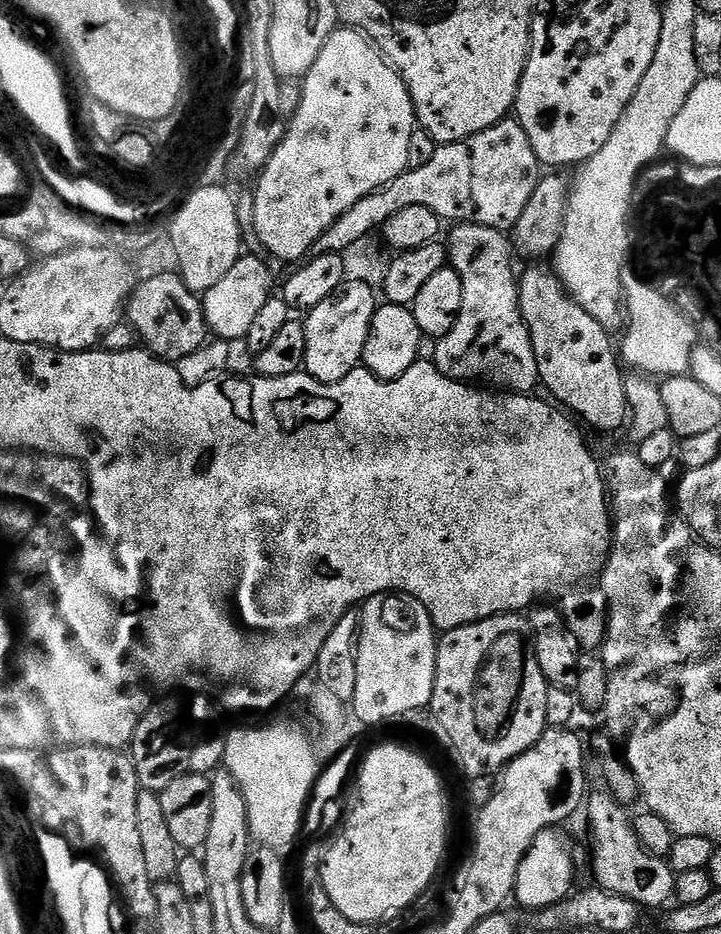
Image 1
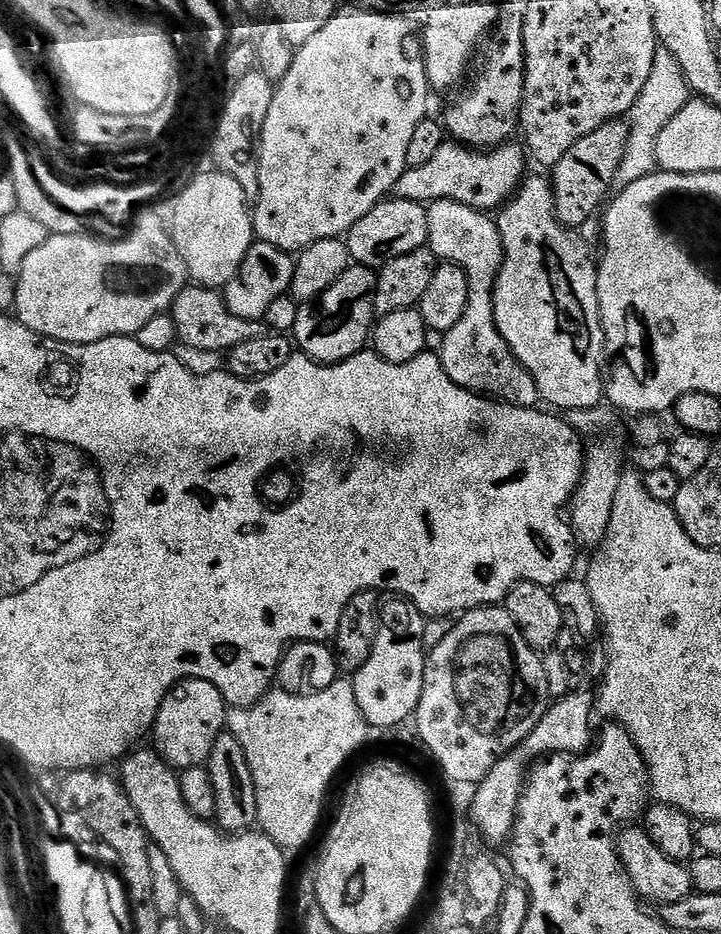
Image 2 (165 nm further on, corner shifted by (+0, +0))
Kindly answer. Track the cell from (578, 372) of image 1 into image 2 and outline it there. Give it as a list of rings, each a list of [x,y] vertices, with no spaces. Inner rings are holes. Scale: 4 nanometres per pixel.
[[[529,175],[525,179],[516,195],[499,209],[498,223],[504,261],[492,297],[494,318],[502,338],[534,378],[545,405],[553,404],[548,406],[568,412],[596,408],[599,400],[603,401],[606,396],[606,376],[602,371],[606,349],[598,302],[598,260],[588,249],[591,248],[589,241],[556,218],[551,183],[540,176]]]

